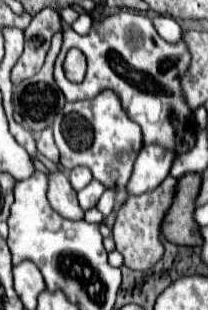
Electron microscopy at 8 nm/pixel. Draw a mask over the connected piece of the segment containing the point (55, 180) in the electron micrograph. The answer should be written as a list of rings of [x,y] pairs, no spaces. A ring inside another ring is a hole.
[[[63,171],[51,173],[49,175],[49,191],[47,191],[47,199],[51,203],[51,207],[63,215],[65,219],[75,219],[75,221],[83,221],[85,211],[79,207],[77,201],[77,193],[71,187],[67,175]]]

